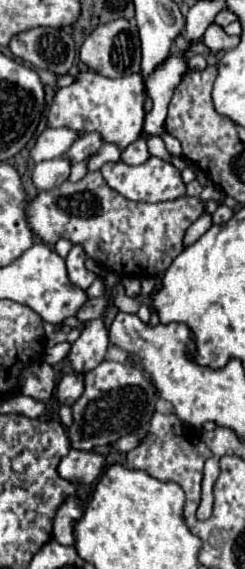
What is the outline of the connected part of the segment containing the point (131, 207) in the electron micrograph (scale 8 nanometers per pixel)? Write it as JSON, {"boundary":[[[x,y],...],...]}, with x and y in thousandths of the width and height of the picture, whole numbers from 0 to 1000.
{"boundary":[[[359,302],[327,320],[261,320],[237,330],[155,337],[139,351],[114,355],[114,394],[171,425],[220,432],[245,418],[278,418],[294,429],[327,429],[359,453],[408,460],[482,485],[645,485],[669,478],[702,457],[751,439],[751,411],[784,390],[800,390],[833,373],[833,355],[816,348],[743,344],[645,359],[539,355],[457,334],[408,302]]]}

